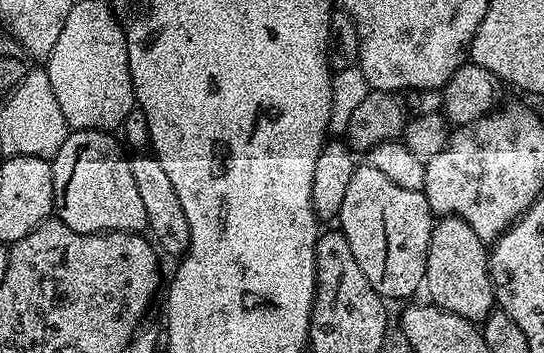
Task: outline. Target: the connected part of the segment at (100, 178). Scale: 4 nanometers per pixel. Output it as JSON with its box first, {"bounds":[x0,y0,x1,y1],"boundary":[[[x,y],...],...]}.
{"bounds":[51,129,148,233],"boundary":[[[77,129],[69,132],[62,147],[51,158],[54,175],[55,216],[70,231],[79,233],[140,233],[147,230],[148,216],[138,196],[134,175],[130,175],[130,160],[120,150],[121,142],[112,138],[111,132],[103,129]]]}

